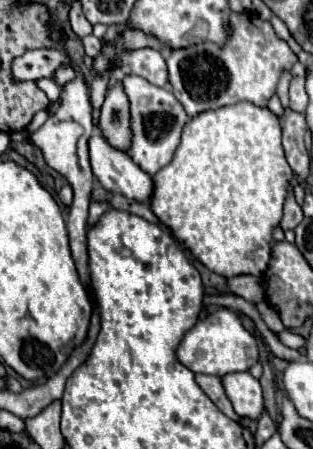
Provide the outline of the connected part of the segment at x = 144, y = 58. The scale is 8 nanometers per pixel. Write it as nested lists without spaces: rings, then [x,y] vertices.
[[[151,48],[135,50],[135,52],[123,52],[121,54],[121,66],[111,74],[107,88],[113,88],[117,80],[121,80],[127,74],[137,74],[149,80],[151,84],[159,88],[167,88],[167,64],[161,52],[155,52]]]

